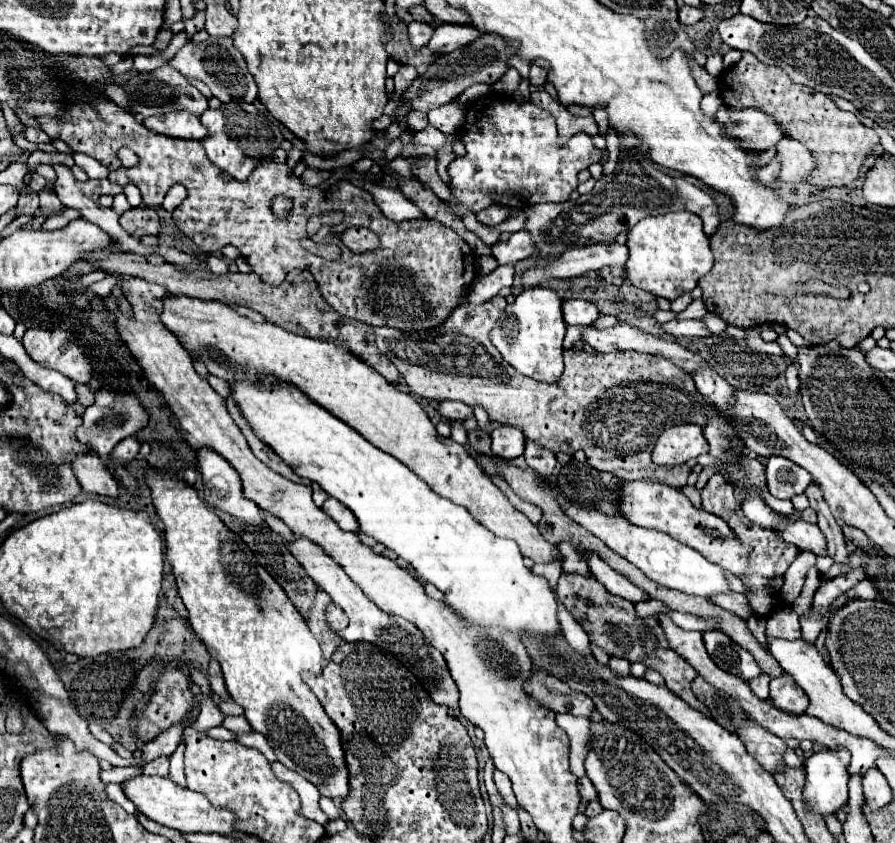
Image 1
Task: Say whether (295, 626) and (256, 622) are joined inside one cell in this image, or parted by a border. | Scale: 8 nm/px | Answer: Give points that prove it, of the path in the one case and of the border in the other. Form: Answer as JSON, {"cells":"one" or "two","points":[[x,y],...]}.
{"cells":"one","points":[[276,631]]}

